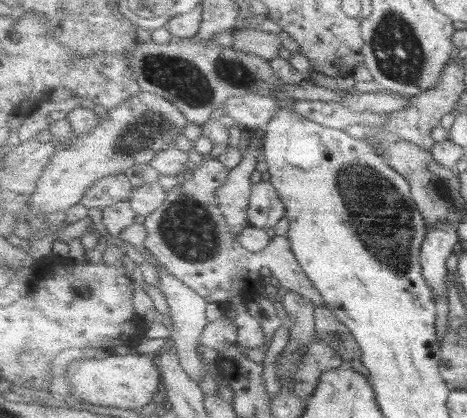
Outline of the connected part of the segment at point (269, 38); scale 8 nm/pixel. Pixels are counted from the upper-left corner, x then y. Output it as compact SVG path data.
M245 27L234 34L234 41L231 47L236 51L258 55L270 61L278 57L279 49L283 47L283 44L281 44L281 38L277 34Z

